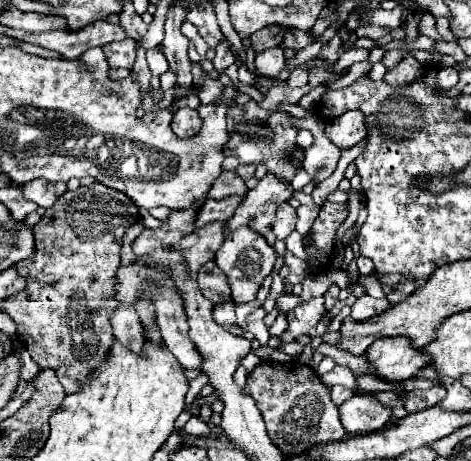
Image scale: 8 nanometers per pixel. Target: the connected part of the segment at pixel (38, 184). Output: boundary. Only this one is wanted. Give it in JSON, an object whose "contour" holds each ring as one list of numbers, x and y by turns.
{"contour":[[32,180,22,184,22,192,28,200,36,202,42,208,50,208,58,196,66,192,66,182,46,182,46,180]]}

